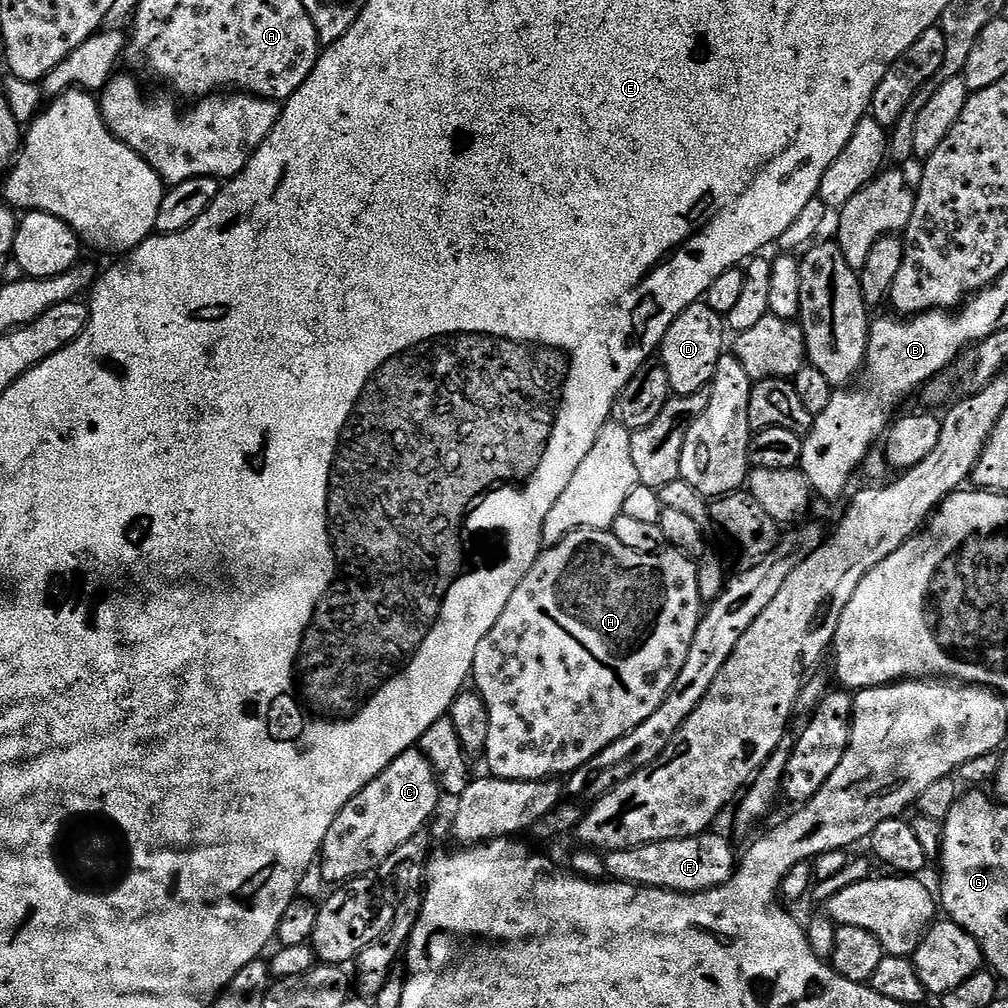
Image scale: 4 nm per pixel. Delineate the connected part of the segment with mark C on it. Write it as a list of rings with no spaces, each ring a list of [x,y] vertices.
[[[419,747],[408,748],[398,754],[398,758],[394,758],[394,762],[390,762],[390,766],[386,766],[386,770],[378,774],[378,778],[370,781],[362,791],[354,794],[354,798],[350,798],[350,802],[346,802],[346,806],[342,806],[338,818],[334,818],[330,830],[326,830],[322,859],[318,864],[325,882],[332,884],[328,886],[339,886],[358,876],[375,873],[400,846],[429,827],[428,819],[435,814],[440,800],[442,801],[440,783],[426,754],[422,754]]]

